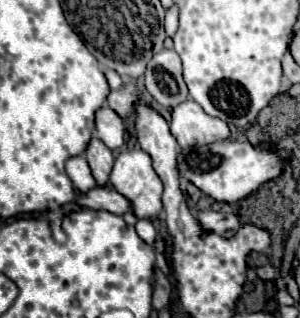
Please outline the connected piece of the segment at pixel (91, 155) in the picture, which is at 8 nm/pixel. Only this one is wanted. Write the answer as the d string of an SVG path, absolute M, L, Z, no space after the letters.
M93 139L89 143L89 149L85 151L85 159L91 167L91 175L95 177L99 187L105 187L109 183L109 175L113 169L113 153L103 145L103 141Z

